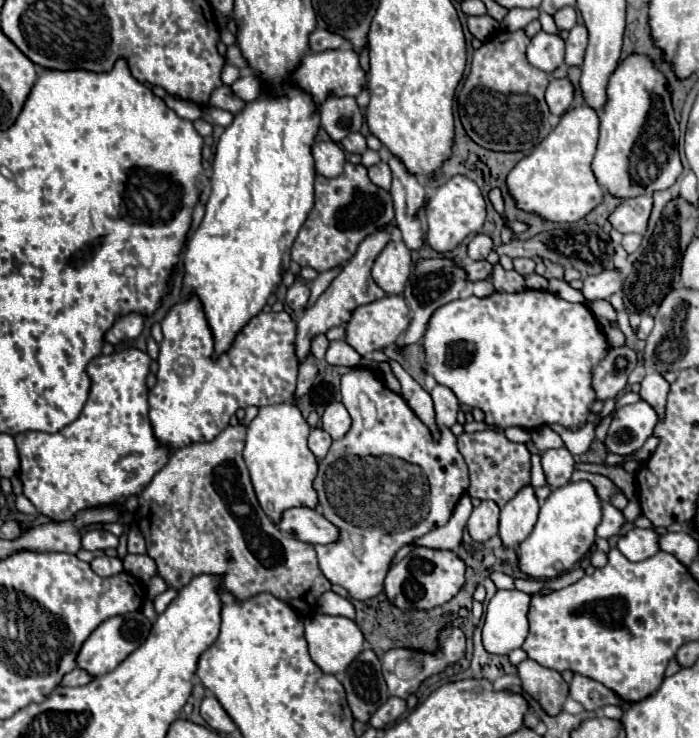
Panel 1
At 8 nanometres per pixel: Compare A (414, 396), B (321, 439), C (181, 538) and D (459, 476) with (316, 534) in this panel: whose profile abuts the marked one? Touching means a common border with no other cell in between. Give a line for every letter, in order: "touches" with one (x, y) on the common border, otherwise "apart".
A: apart
B: apart
C: touches (294, 536)
D: touches (333, 524)

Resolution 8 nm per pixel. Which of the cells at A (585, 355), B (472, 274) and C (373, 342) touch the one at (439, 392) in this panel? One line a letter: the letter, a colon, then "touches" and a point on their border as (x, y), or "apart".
A: touches (453, 393)
B: apart
C: apart

